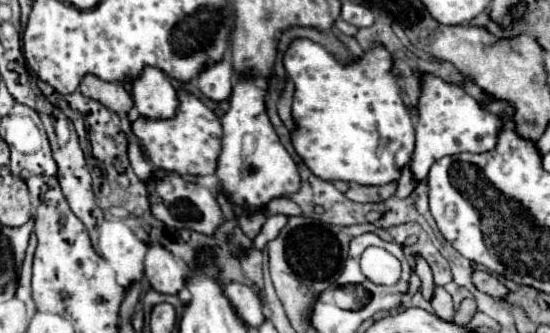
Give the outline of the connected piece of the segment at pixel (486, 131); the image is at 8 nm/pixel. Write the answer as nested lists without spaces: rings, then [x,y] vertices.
[[[425,75],[421,83],[419,99],[419,123],[417,123],[417,143],[413,157],[409,161],[411,175],[417,183],[425,181],[431,165],[445,157],[463,151],[485,153],[497,147],[499,137],[499,115],[483,115],[483,109],[473,97],[463,97],[463,89],[455,85],[445,85],[439,77]]]

